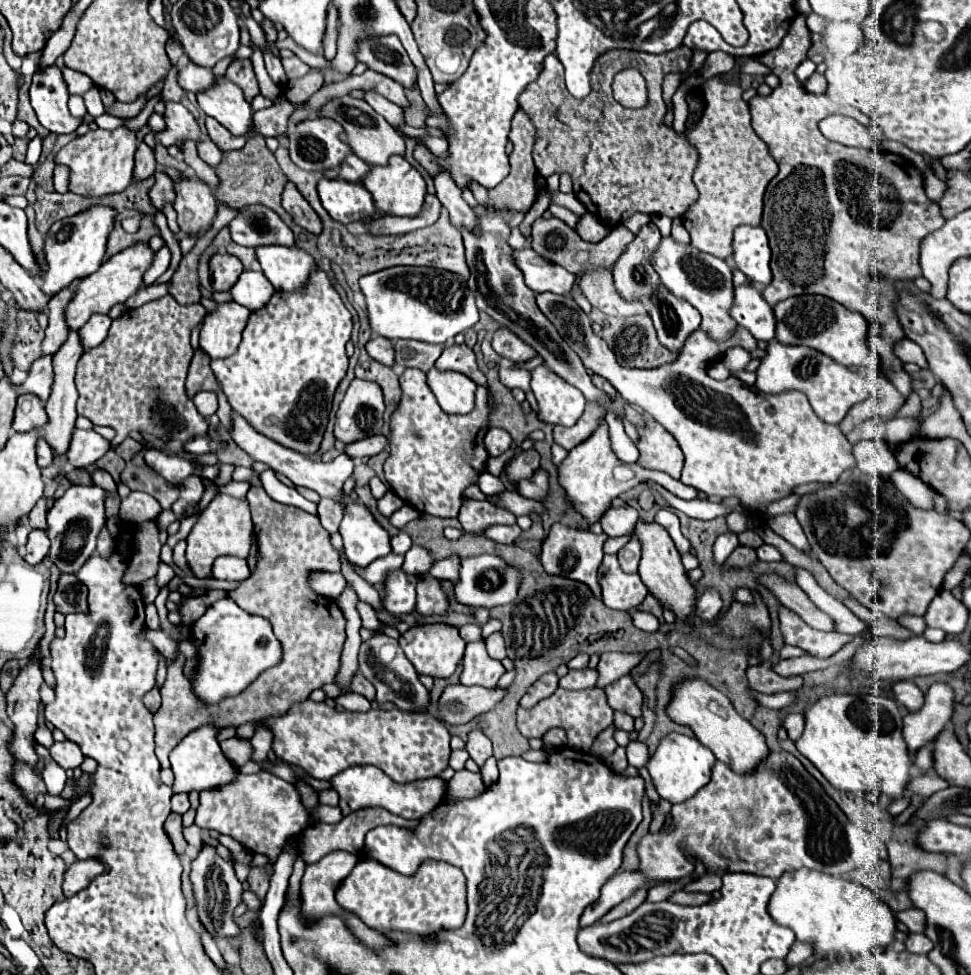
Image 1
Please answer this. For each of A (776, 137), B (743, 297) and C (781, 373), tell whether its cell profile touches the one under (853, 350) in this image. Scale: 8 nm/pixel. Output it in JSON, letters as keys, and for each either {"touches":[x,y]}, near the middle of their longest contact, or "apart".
{"A":{"touches":[853,311]},"B":{"touches":[774,322]},"C":{"touches":[812,348]}}

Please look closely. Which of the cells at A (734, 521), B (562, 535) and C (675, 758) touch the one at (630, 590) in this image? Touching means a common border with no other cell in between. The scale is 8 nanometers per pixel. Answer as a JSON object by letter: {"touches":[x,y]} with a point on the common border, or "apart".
{"A":"apart","B":{"touches":[597,576]},"C":"apart"}

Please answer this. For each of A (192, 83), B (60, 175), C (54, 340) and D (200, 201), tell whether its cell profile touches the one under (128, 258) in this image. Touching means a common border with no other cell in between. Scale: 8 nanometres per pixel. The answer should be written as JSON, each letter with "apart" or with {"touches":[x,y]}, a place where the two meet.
{"A":"apart","B":"apart","C":{"touches":[66,322]},"D":"apart"}

